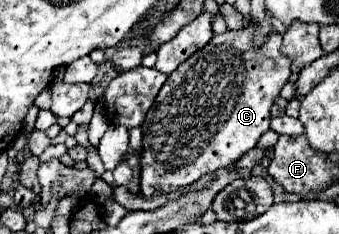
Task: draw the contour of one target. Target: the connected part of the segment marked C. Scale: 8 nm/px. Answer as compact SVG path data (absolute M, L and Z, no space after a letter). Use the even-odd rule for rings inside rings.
M247 23L243 29L213 35L201 51L183 61L167 77L141 125L145 149L141 155L141 193L145 197L151 197L155 191L167 193L189 185L205 173L239 161L269 129L271 107L291 75L291 59L281 53L281 33L277 31L271 31L263 45L255 45L255 27L255 23Z

